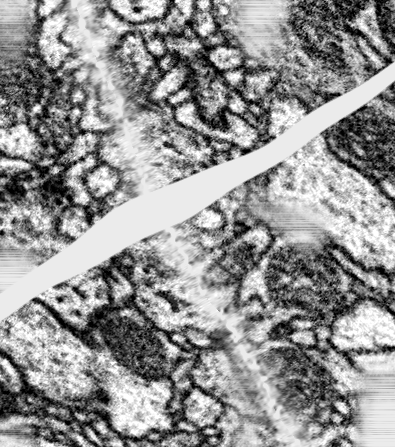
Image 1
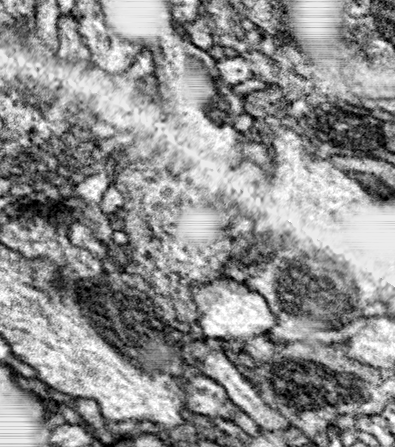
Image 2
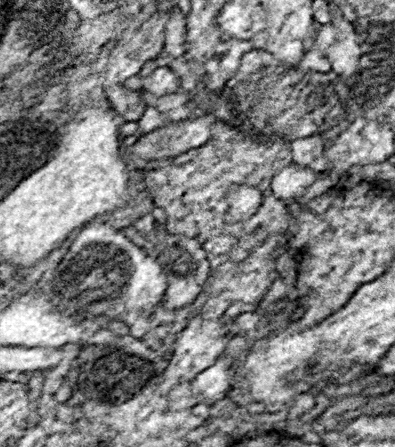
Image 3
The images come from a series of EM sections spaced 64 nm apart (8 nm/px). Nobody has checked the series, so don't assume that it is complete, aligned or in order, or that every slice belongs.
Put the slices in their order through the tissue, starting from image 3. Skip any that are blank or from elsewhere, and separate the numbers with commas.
3, 1, 2

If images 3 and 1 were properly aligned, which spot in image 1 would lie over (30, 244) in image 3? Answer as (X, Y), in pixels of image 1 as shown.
(363, 240)

